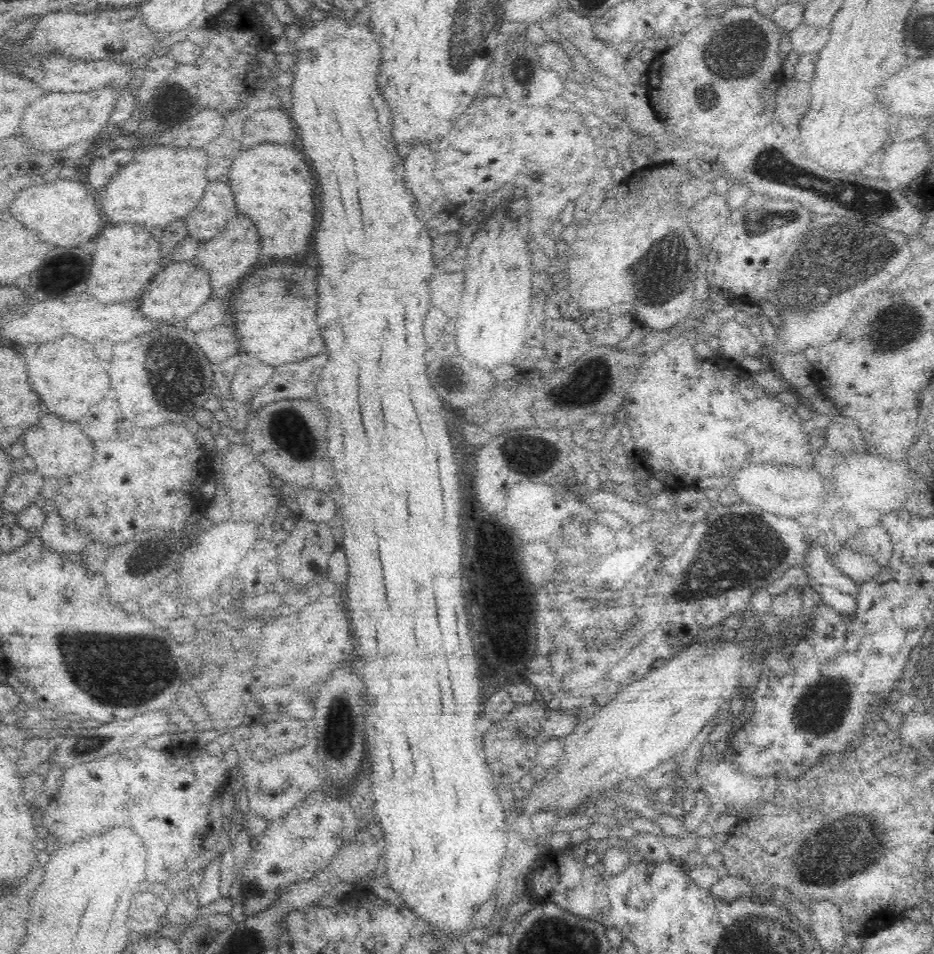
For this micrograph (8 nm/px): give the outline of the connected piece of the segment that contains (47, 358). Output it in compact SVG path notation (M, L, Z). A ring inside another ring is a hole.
M62 338L56 344L28 346L20 352L28 362L30 386L40 394L50 412L70 422L80 420L84 414L88 414L88 410L96 406L110 390L110 378L102 366L102 360L96 356L94 348L84 340L78 340L78 348L72 340Z

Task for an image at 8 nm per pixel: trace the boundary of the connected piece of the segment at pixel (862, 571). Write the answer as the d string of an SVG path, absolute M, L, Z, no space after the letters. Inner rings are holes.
M850 548L833 550L832 556L835 566L854 580L858 587L876 578L882 570L876 560L866 556L863 552L853 551Z

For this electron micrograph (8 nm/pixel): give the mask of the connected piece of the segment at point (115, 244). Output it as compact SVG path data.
M105 223L102 230L95 236L94 264L88 276L88 292L100 304L114 304L124 300L138 298L154 274L162 267L160 262L160 243L154 234L148 234L150 228L142 228L134 223Z

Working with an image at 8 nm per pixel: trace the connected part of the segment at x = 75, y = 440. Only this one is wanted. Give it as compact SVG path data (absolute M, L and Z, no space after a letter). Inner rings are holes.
M42 416L36 422L36 426L32 426L24 434L24 448L26 454L33 458L36 470L50 482L62 476L80 474L80 472L88 470L92 466L92 460L94 460L94 454L96 454L94 443L88 439L82 428L76 422L68 424L66 420L62 420L58 416ZM54 430L56 430L56 434L52 434Z

